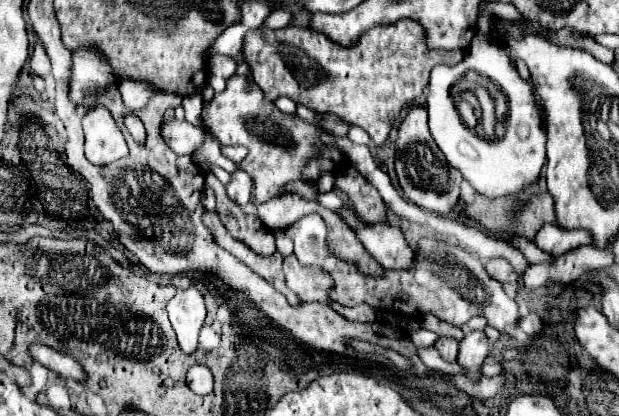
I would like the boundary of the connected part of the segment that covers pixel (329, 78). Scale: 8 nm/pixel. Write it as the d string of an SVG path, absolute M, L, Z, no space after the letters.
M411 19L371 27L351 47L341 47L311 27L289 25L277 31L261 27L247 31L243 55L253 81L267 99L275 101L283 95L317 115L335 115L349 125L365 129L375 145L385 143L401 109L423 93L433 65L457 65L463 59L463 51L431 51L425 43L423 27Z

